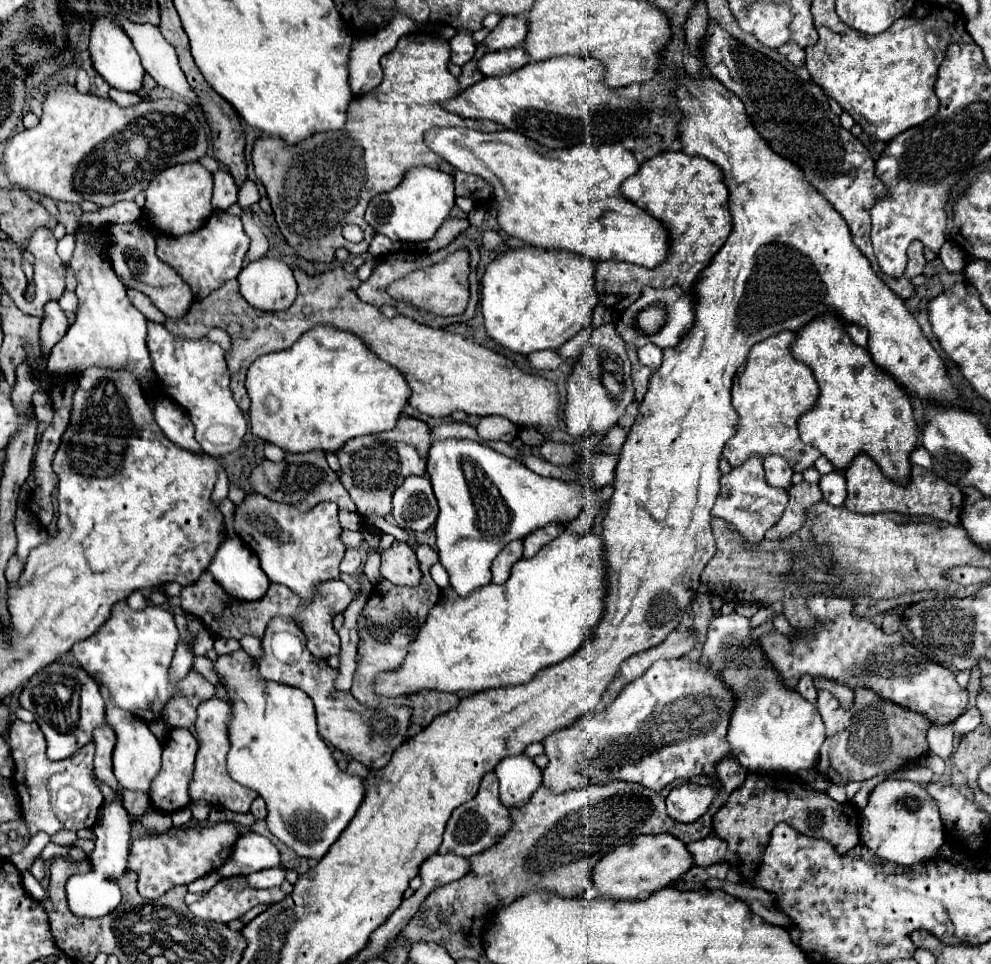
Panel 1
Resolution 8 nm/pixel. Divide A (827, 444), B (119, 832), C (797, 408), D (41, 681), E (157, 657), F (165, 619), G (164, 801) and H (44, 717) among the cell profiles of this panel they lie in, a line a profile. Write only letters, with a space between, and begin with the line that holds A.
A
B
C
D H
E F
G

